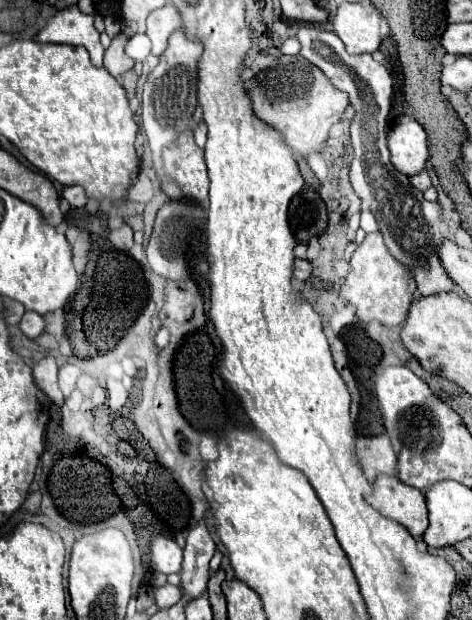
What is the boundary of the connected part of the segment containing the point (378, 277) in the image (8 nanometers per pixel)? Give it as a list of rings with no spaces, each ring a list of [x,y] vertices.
[[[371,233],[363,239],[363,243],[357,247],[357,251],[351,257],[351,271],[341,287],[341,295],[347,303],[355,305],[359,321],[381,321],[383,325],[401,325],[407,317],[411,297],[415,293],[415,279],[411,273],[407,273],[407,267],[403,267],[399,261],[391,257],[387,251],[381,233]]]

